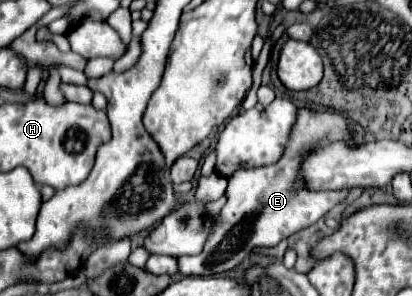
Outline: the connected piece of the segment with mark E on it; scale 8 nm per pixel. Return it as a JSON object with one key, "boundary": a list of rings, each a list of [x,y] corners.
{"boundary":[[[307,108],[299,110],[299,120],[293,128],[289,146],[277,164],[251,168],[251,170],[237,170],[229,178],[229,186],[225,192],[227,202],[213,220],[211,236],[207,238],[203,252],[199,252],[197,256],[181,256],[179,274],[181,276],[213,276],[213,274],[233,270],[253,248],[277,246],[283,238],[323,218],[335,204],[345,200],[347,190],[309,192],[305,188],[295,188],[299,166],[303,162],[303,156],[309,150],[313,150],[315,144],[319,146],[325,140],[333,142],[333,140],[347,140],[347,138],[349,142],[353,140],[345,114],[341,112],[319,114]]]}

